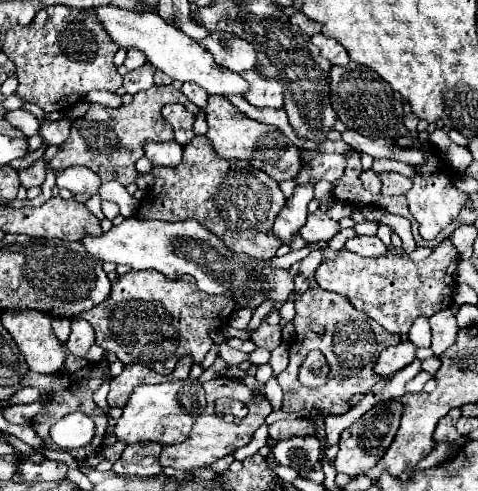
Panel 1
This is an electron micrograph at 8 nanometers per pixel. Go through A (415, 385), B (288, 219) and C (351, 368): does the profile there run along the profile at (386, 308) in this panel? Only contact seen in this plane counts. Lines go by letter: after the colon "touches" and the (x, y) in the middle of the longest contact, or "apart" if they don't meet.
A: apart
B: apart
C: touches (357, 309)

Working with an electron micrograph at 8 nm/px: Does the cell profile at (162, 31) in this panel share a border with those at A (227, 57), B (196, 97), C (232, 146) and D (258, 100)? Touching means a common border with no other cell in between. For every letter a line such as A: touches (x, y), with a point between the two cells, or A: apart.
A: touches (215, 59)
B: touches (198, 85)
C: touches (217, 94)
D: touches (244, 81)

